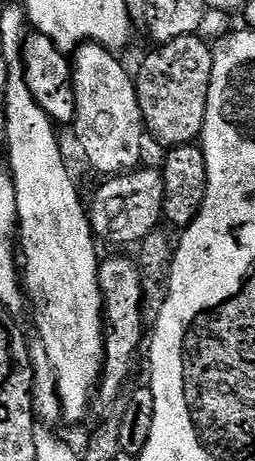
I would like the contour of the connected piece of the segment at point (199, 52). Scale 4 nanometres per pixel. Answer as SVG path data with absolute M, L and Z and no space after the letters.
M201 35L176 38L176 42L159 44L142 60L142 69L136 72L138 101L142 123L149 139L163 144L163 149L193 144L201 137L208 110L208 90L214 69L214 49L202 41Z

